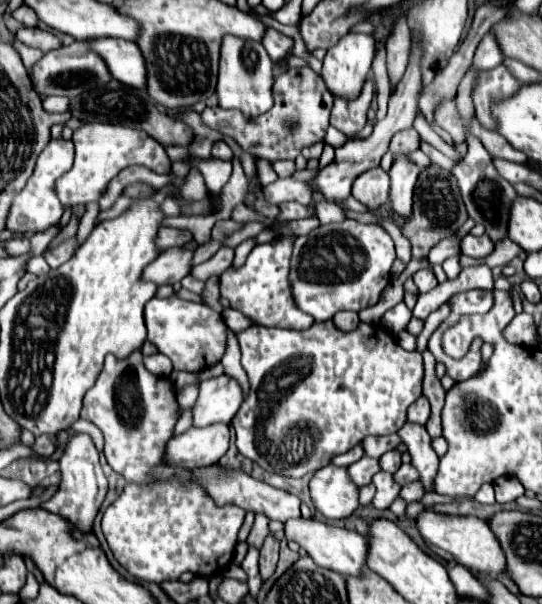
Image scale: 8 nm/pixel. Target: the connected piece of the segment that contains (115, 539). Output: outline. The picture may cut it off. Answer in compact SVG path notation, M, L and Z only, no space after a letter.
M157 481L153 485L125 485L123 493L111 503L103 515L103 535L113 551L115 559L125 567L133 577L141 581L177 581L185 571L191 571L201 577L213 575L213 571L223 571L235 553L237 531L241 529L245 519L245 511L227 505L217 507L207 493L195 483L181 481Z

